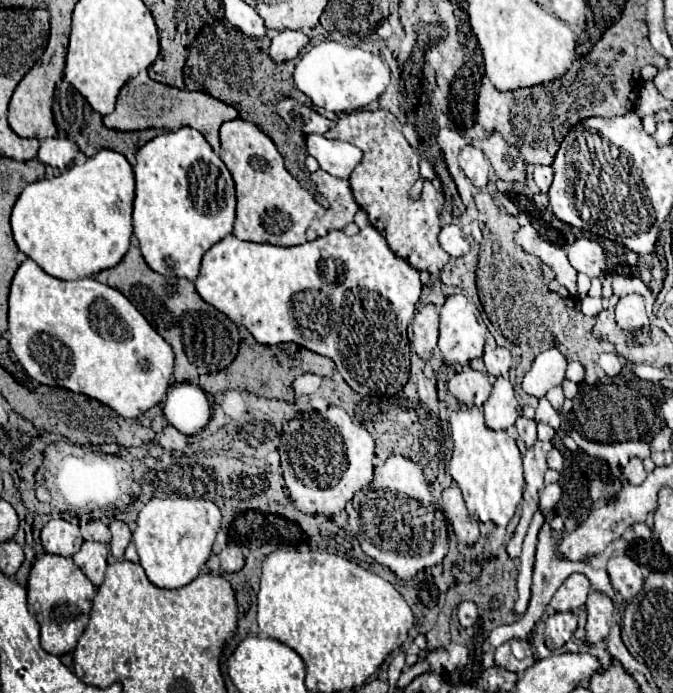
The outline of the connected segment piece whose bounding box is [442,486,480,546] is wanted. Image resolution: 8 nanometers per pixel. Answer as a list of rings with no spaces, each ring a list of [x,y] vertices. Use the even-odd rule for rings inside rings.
[[[450,486],[442,492],[442,510],[456,540],[466,546],[474,546],[480,536],[478,522],[468,514],[458,486]]]

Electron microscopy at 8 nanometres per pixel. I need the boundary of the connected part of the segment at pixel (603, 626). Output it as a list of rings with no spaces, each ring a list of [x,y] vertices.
[[[592,590],[586,600],[586,612],[588,612],[586,642],[598,644],[608,636],[610,624],[614,620],[614,604],[606,594]]]

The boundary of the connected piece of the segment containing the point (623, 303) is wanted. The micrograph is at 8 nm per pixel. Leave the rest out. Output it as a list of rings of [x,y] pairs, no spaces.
[[[628,294],[620,298],[614,310],[616,310],[616,324],[622,330],[636,330],[648,326],[644,298],[638,294]]]

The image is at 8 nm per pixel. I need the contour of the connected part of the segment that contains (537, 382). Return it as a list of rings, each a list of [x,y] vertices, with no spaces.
[[[550,348],[538,354],[532,368],[522,378],[524,392],[536,398],[542,398],[550,388],[558,386],[564,380],[566,364],[568,364],[566,358],[556,348]]]

